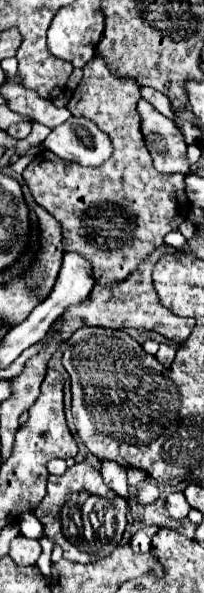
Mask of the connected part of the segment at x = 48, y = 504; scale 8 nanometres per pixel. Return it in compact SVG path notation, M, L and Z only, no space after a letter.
M81 462L67 468L63 476L49 476L47 494L33 514L43 524L45 536L63 548L63 558L73 562L95 562L117 548L127 524L127 500L103 482L99 470Z

